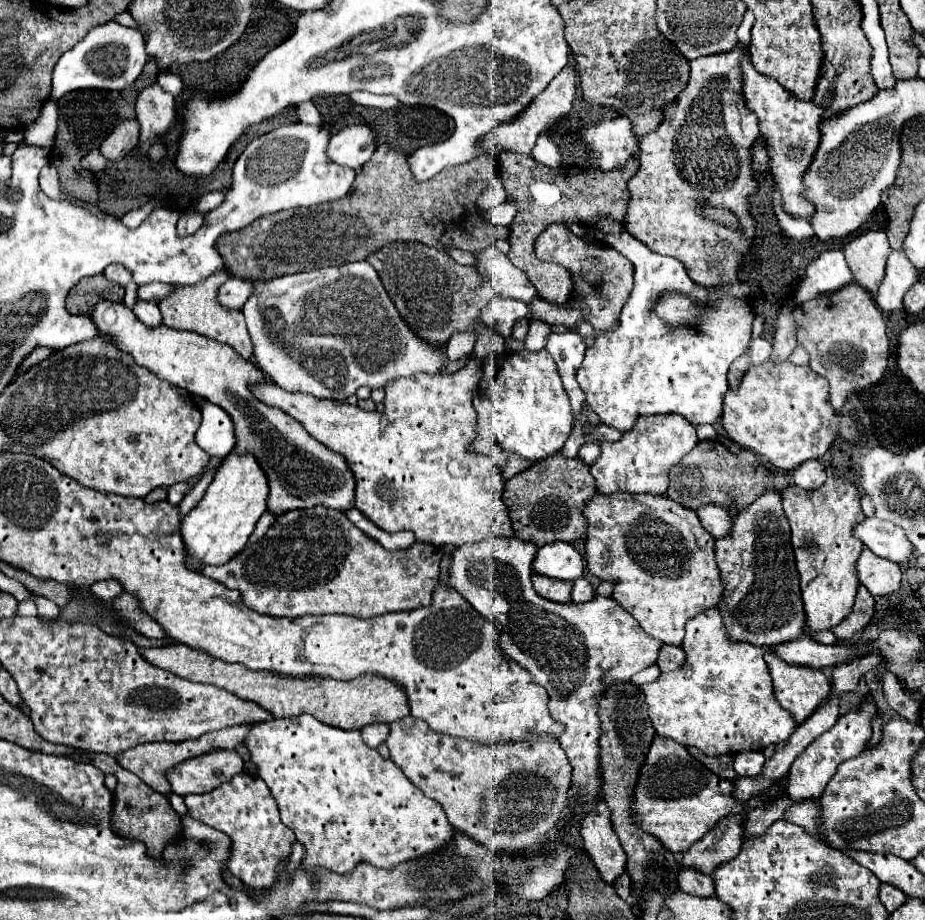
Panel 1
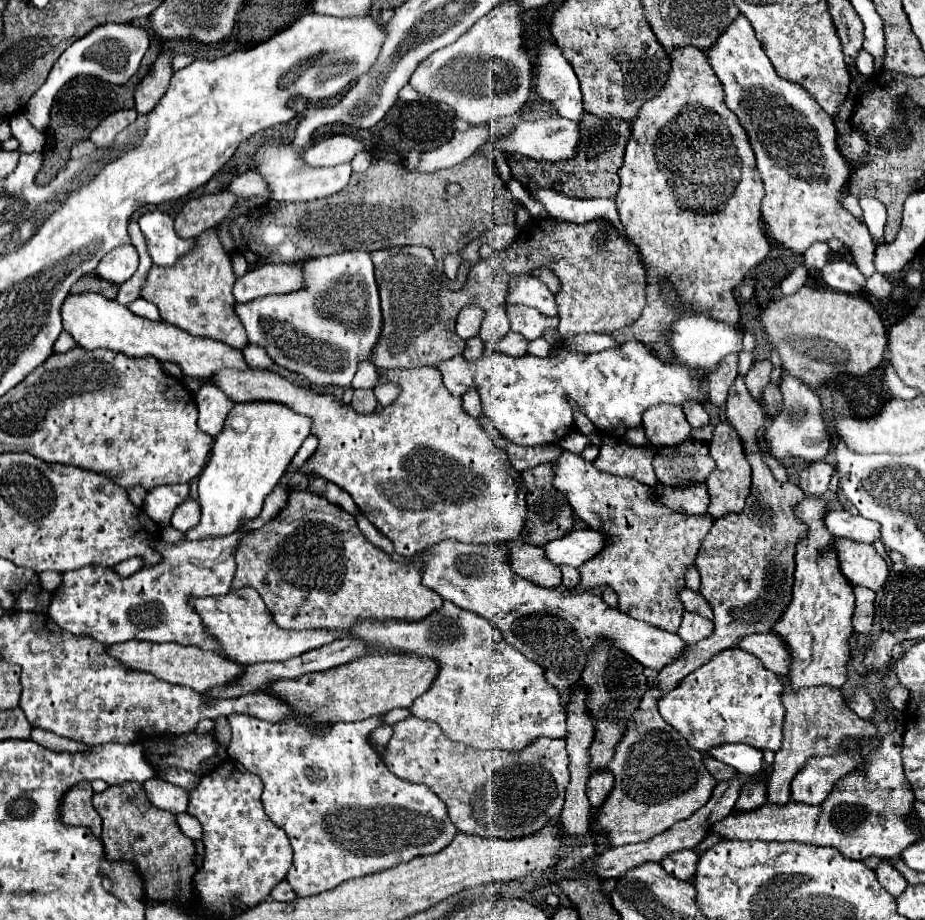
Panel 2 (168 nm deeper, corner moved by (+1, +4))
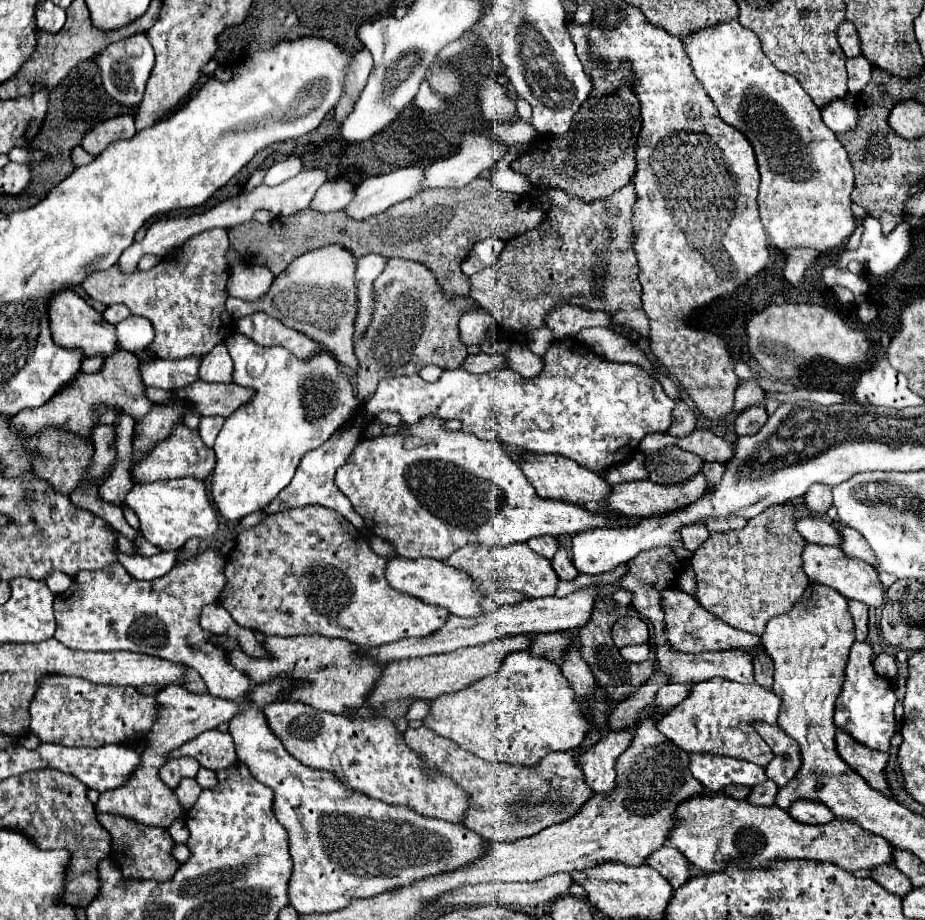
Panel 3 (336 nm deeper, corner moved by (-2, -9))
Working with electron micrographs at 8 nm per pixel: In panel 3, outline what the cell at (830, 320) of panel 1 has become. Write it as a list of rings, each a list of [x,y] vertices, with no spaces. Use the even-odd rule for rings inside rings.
[[[769,305],[747,321],[745,331],[751,357],[775,379],[797,377],[801,365],[817,357],[829,359],[843,367],[859,367],[869,361],[871,343],[867,335],[863,331],[847,327],[835,311],[821,305]]]

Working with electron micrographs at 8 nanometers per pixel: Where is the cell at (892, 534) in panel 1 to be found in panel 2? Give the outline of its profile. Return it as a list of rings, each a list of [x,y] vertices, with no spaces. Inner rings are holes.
[[[832,510],[826,514],[824,522],[828,532],[838,538],[850,538],[856,542],[866,542],[866,544],[874,544],[876,540],[880,540],[882,526],[878,526],[878,522],[868,520],[860,514],[854,516],[846,510]]]

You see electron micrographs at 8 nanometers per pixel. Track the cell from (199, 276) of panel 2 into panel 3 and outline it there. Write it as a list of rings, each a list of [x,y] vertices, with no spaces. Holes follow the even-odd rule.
[[[209,229],[189,237],[183,247],[163,257],[153,269],[125,275],[117,265],[89,275],[81,283],[83,291],[103,305],[123,303],[131,315],[139,315],[151,321],[155,339],[149,351],[159,359],[179,359],[187,355],[203,357],[217,343],[225,341],[231,333],[233,319],[225,309],[227,291],[225,283],[229,277],[229,263],[225,259],[229,251],[229,239],[225,229]]]

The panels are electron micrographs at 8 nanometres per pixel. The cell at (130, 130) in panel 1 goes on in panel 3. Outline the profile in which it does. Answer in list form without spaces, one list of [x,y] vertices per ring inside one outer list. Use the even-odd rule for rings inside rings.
[[[117,115],[111,119],[99,121],[91,131],[87,131],[81,141],[81,147],[87,153],[97,157],[111,143],[119,139],[131,139],[133,135],[135,135],[135,119],[131,115]]]

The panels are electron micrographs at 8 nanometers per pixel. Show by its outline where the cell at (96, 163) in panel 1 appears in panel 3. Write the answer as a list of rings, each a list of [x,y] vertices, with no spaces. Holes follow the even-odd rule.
[[[75,147],[75,149],[71,151],[71,161],[73,161],[75,167],[79,167],[79,165],[87,165],[87,163],[91,163],[93,159],[95,159],[95,157],[89,155],[83,147]]]

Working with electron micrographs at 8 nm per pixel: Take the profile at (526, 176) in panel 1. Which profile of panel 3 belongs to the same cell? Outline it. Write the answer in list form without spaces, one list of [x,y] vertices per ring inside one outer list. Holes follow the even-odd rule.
[[[619,87],[615,93],[603,95],[603,97],[589,97],[585,103],[579,107],[577,115],[573,117],[573,127],[561,135],[561,137],[547,137],[547,135],[537,135],[539,143],[547,143],[549,147],[545,151],[537,151],[533,147],[531,153],[519,157],[513,161],[513,169],[527,175],[529,181],[537,189],[547,189],[547,187],[559,187],[567,191],[569,195],[577,195],[581,199],[601,199],[611,195],[613,191],[621,189],[627,185],[635,173],[635,151],[637,151],[637,135],[641,131],[641,103],[631,91],[631,87]]]

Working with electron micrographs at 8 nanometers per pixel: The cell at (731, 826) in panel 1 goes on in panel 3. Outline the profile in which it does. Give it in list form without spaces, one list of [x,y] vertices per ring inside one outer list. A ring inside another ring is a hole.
[[[765,781],[751,789],[751,795],[747,797],[747,801],[753,805],[773,805],[775,795],[777,795],[777,785],[773,781]]]

